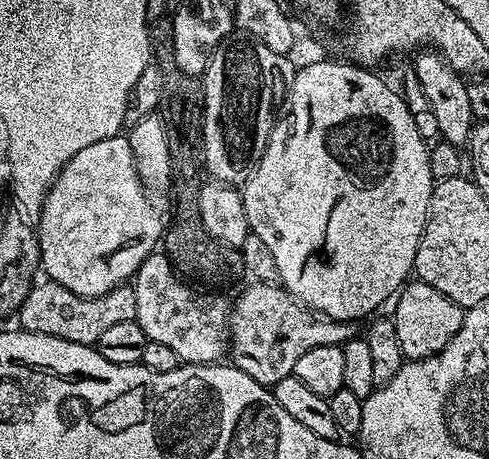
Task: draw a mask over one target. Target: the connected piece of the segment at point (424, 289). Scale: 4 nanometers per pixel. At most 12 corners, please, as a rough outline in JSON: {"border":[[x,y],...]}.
{"border":[[417,278],[397,293],[392,319],[406,360],[456,338],[464,309]]}

